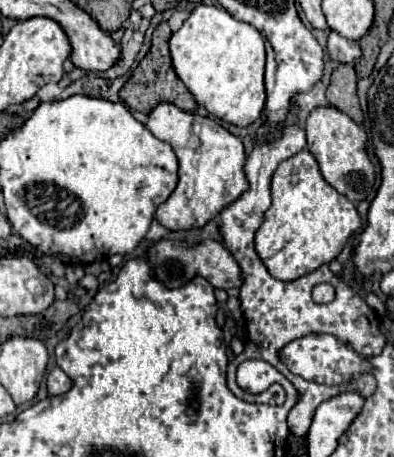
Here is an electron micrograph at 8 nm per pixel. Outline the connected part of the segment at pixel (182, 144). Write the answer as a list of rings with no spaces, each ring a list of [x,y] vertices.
[[[161,102],[149,112],[145,124],[149,132],[173,146],[179,160],[179,182],[173,194],[157,208],[155,218],[169,230],[189,230],[205,226],[215,214],[247,190],[243,172],[245,150],[243,142],[207,116],[179,110],[169,102]]]

